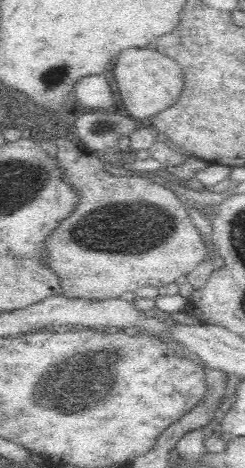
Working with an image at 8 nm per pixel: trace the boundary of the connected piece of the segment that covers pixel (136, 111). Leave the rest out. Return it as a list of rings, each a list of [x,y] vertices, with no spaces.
[[[130,47],[130,49],[122,51],[116,67],[112,67],[111,71],[114,71],[114,75],[111,74],[111,76],[115,82],[118,82],[119,93],[126,109],[133,119],[143,123],[147,123],[166,107],[174,105],[178,101],[182,85],[184,85],[182,69],[178,67],[178,63],[148,47],[142,47],[142,49]]]

